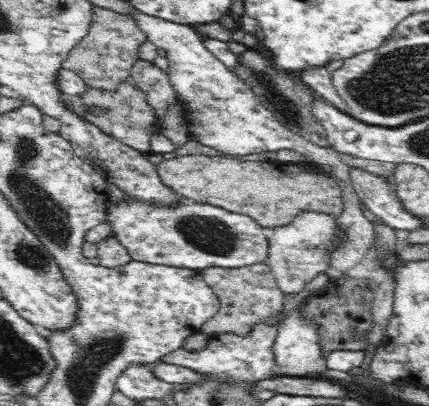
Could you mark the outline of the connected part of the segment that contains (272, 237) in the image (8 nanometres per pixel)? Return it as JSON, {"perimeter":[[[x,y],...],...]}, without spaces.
{"perimeter":[[[304,211],[298,213],[292,223],[268,231],[269,253],[266,263],[285,295],[303,292],[310,281],[330,271],[330,251],[343,239],[343,230],[337,221],[329,213]]]}

